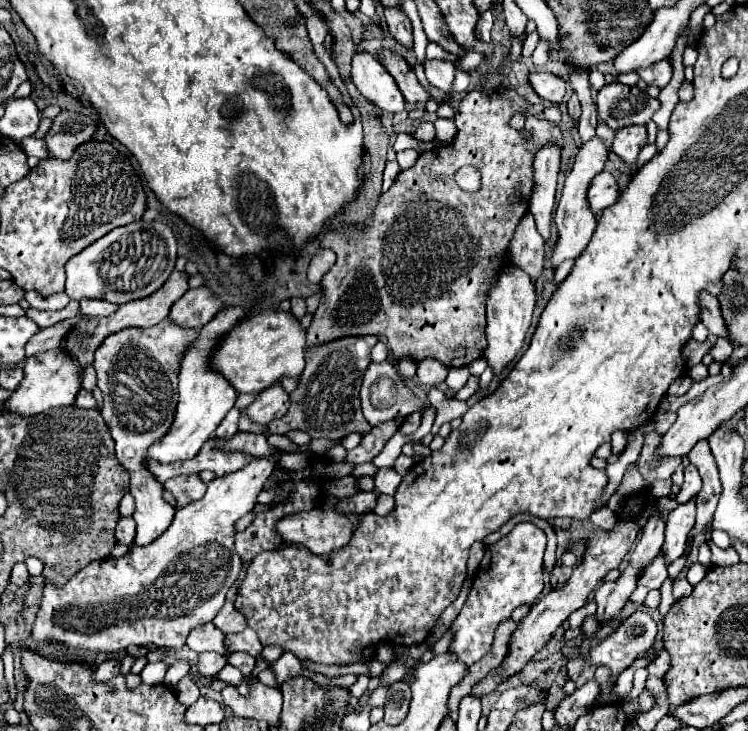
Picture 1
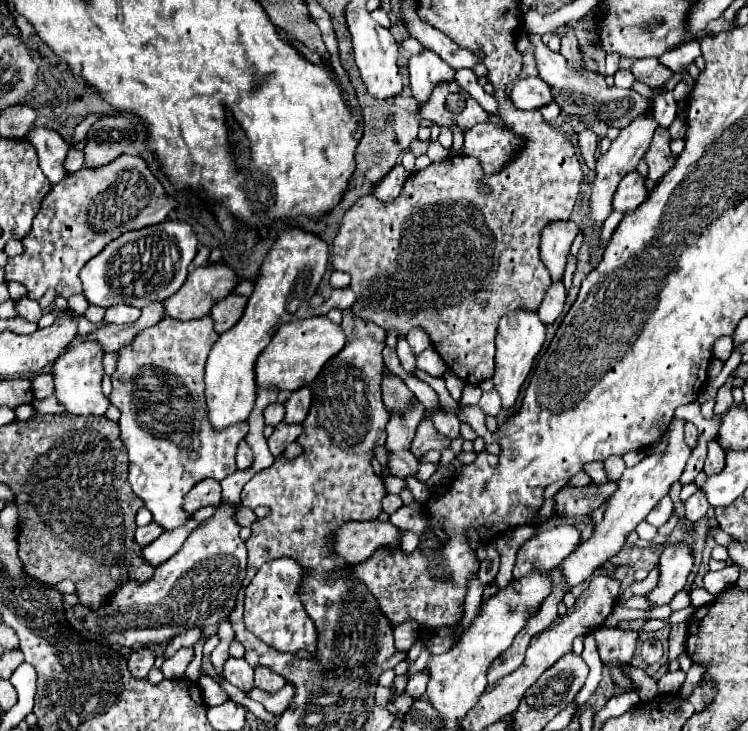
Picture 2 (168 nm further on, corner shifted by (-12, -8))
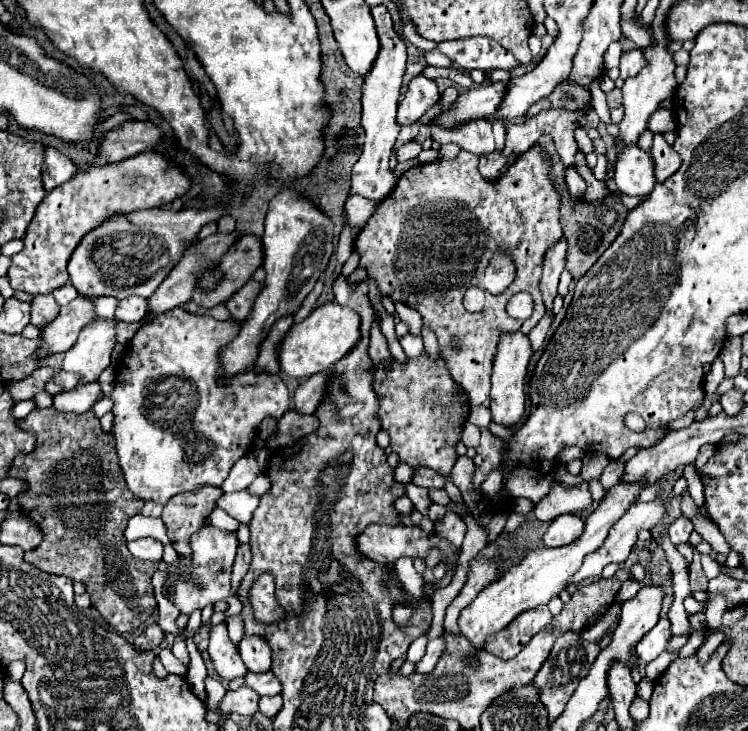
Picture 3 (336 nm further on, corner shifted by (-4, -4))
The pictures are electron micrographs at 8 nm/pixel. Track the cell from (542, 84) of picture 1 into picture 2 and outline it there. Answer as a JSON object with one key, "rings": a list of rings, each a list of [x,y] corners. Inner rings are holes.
{"rings":[[[540,76],[534,78],[524,78],[514,84],[510,98],[516,108],[522,110],[538,110],[544,104],[552,104],[552,92],[548,92],[548,84],[540,80]]]}

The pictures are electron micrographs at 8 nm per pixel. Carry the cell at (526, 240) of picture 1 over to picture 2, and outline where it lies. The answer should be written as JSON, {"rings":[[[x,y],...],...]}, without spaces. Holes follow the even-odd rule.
{"rings":[[[562,280],[552,282],[550,288],[548,288],[548,292],[546,292],[546,296],[544,296],[544,300],[542,300],[542,304],[540,304],[540,308],[538,308],[538,312],[542,316],[542,322],[546,326],[550,326],[558,318],[558,314],[562,312],[564,300],[566,300],[564,282]]]}

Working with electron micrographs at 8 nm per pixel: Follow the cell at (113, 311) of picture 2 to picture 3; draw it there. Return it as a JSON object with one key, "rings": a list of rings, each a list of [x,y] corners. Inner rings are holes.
{"rings":[[[128,296],[120,300],[116,308],[116,318],[122,322],[138,322],[148,314],[148,300],[140,296]]]}

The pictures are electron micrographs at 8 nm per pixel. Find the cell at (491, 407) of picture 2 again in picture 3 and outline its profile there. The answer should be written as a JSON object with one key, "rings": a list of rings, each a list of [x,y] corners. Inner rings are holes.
{"rings":[[[478,406],[478,408],[472,408],[468,422],[476,424],[478,428],[488,428],[488,424],[490,424],[490,410],[488,410],[486,406]]]}

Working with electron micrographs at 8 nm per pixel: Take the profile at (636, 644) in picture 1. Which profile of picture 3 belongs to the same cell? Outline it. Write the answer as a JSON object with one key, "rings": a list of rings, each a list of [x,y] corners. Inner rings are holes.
{"rings":[[[660,618],[660,622],[640,640],[638,644],[638,656],[644,664],[652,662],[658,654],[662,654],[668,646],[672,638],[672,632],[670,632],[670,620],[668,618]]]}

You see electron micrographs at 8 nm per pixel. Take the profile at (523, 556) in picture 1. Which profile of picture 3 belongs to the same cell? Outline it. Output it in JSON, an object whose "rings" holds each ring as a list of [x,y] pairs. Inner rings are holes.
{"rings":[[[560,514],[552,520],[548,532],[544,534],[544,544],[548,548],[566,546],[584,532],[584,520],[578,514]]]}

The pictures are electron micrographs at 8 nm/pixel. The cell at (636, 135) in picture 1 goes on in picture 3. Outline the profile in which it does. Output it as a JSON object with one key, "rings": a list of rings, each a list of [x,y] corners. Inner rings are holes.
{"rings":[[[656,134],[656,136],[654,136],[654,144],[652,144],[650,152],[652,152],[654,164],[656,164],[656,180],[658,180],[658,182],[664,182],[664,180],[668,180],[674,172],[678,172],[678,168],[680,168],[680,164],[682,164],[680,154],[674,152],[674,148],[666,144],[666,140],[664,140],[662,134]]]}

